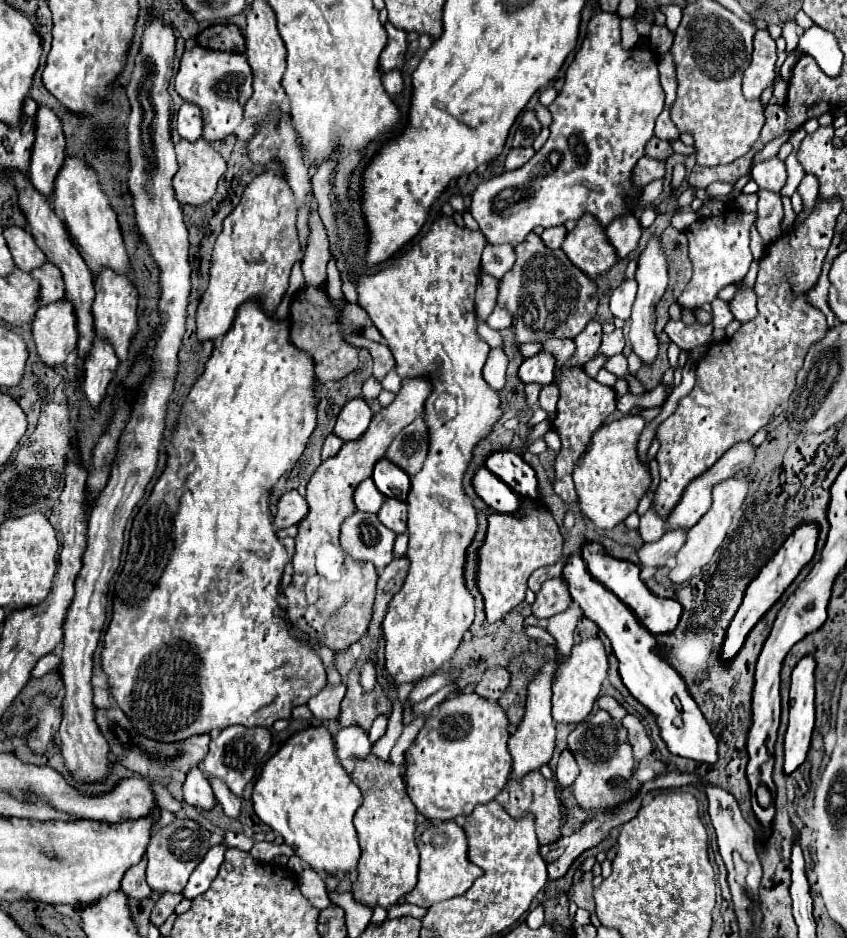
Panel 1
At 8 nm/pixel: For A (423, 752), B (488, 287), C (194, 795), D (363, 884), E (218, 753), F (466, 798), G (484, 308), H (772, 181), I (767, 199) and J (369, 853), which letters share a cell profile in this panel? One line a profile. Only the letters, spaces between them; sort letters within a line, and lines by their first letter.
A F
B G
C
D J
E
H
I

